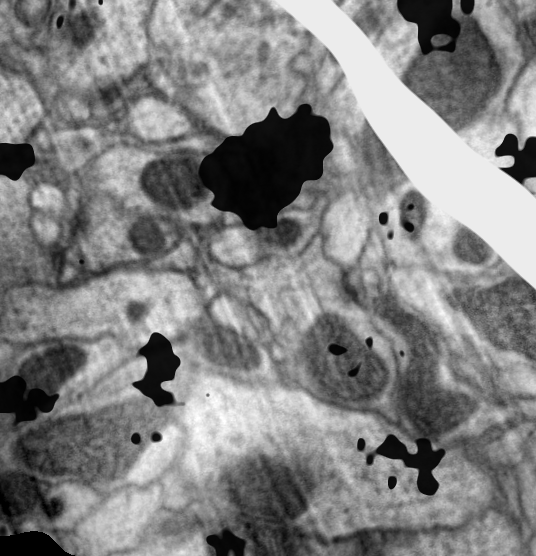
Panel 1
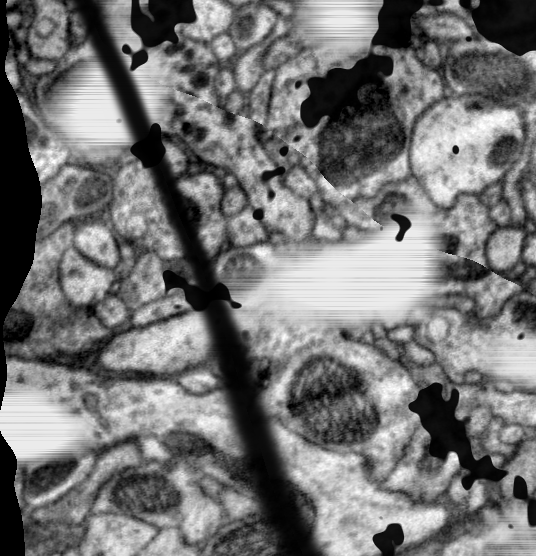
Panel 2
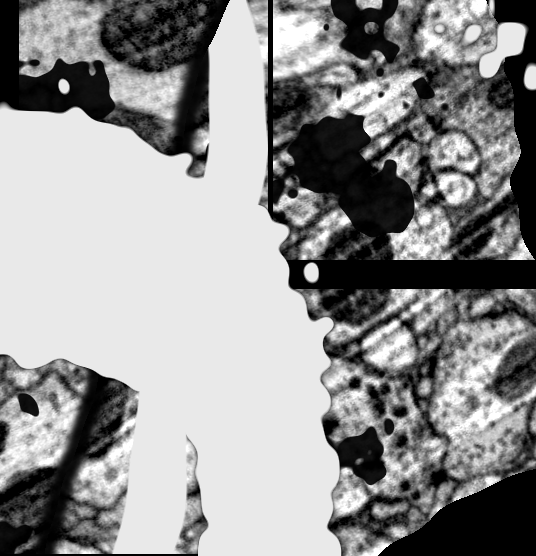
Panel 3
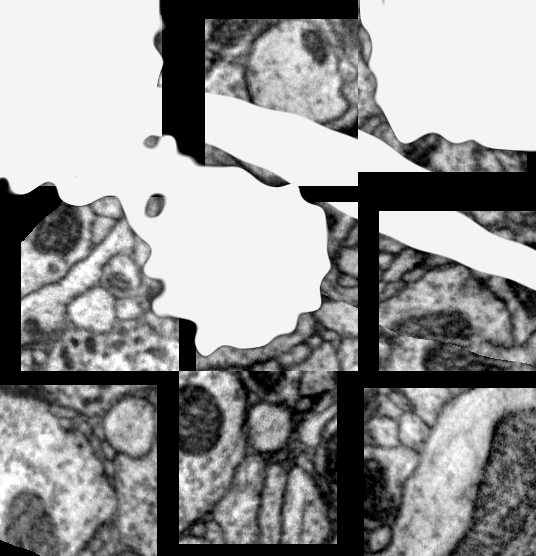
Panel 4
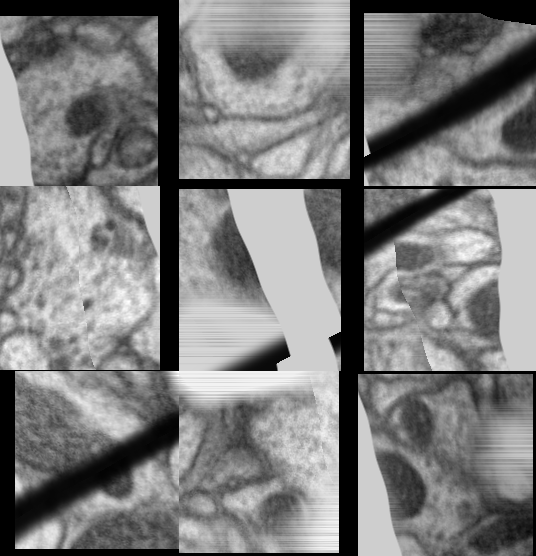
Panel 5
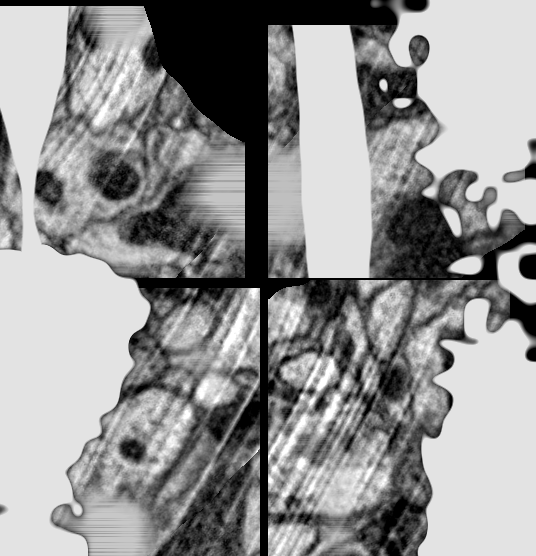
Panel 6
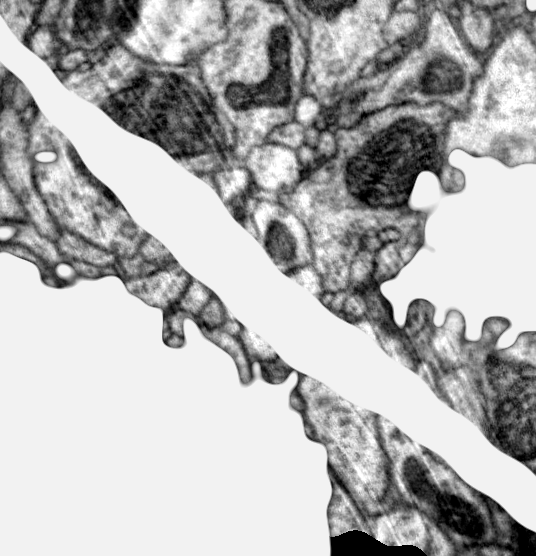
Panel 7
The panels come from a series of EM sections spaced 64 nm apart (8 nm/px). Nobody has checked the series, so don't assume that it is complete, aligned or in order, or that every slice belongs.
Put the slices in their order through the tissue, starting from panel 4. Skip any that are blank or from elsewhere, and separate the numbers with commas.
4, 2, 3, 7, 5, 1, 6

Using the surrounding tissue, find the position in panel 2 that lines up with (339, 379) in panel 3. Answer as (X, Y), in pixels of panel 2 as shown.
(213, 143)

